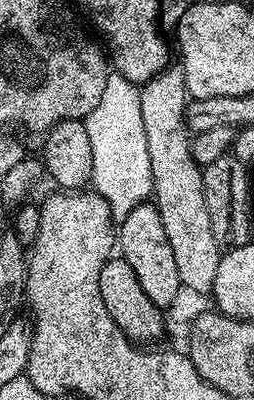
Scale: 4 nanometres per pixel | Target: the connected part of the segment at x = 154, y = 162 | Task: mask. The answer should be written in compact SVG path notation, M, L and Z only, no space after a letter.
M170 65L147 83L141 84L140 113L144 117L144 141L148 141L148 165L152 169L152 202L164 221L164 234L172 245L180 281L188 292L209 296L214 289L216 269L223 252L212 233L208 201L204 201L203 168L192 157L191 132L186 126L188 96L181 66Z

